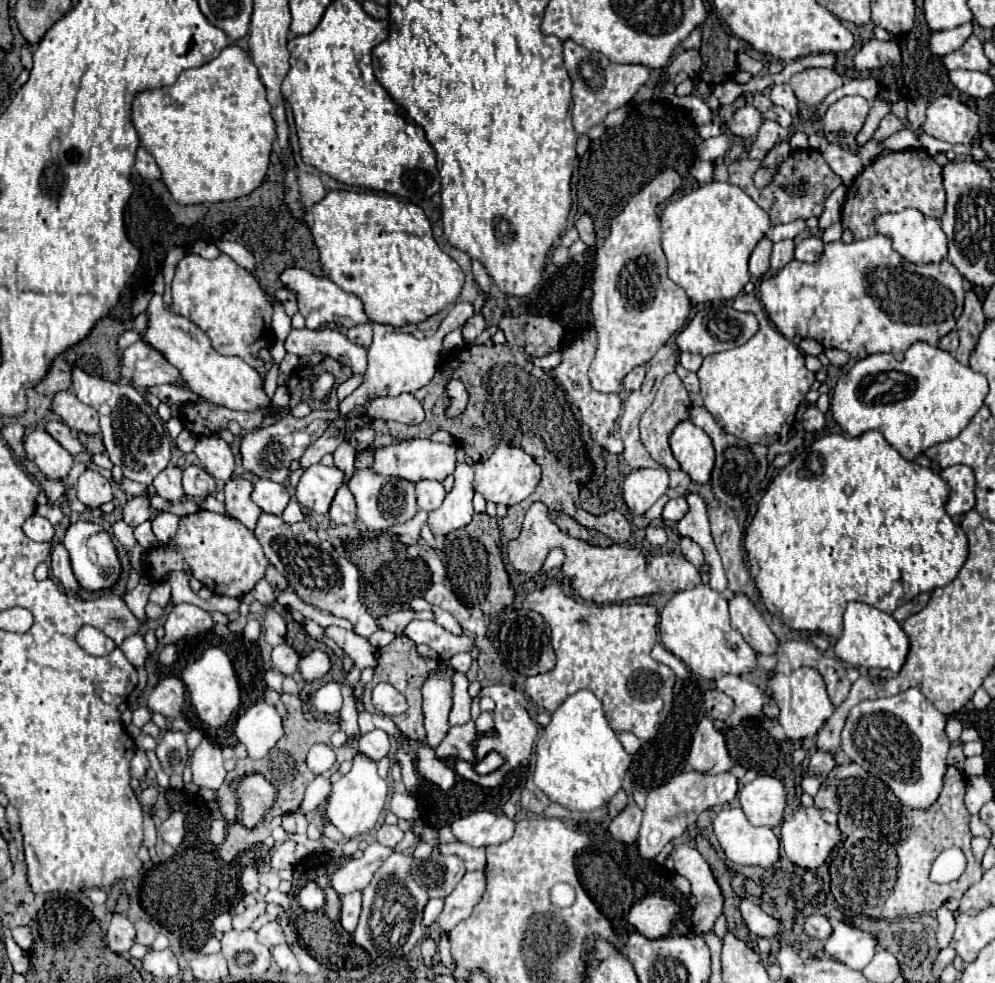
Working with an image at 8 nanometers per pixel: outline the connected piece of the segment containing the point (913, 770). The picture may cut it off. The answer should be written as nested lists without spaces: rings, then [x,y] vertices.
[[[908,688],[890,698],[862,700],[856,704],[842,730],[842,750],[866,772],[886,782],[902,804],[928,808],[942,792],[942,778],[950,742],[944,734],[944,714],[918,690]]]

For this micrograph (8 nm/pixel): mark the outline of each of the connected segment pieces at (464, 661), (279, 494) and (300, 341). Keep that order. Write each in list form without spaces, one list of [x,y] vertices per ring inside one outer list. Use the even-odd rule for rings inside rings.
[[[456,654],[456,656],[450,658],[450,664],[458,672],[468,672],[470,664],[472,664],[472,656],[470,654]]]
[[[258,480],[254,484],[254,492],[252,492],[252,500],[254,504],[258,504],[264,512],[270,514],[282,514],[286,504],[290,502],[290,494],[286,490],[286,486],[272,482],[272,480]]]
[[[292,330],[284,342],[286,352],[296,356],[310,356],[314,352],[328,354],[338,362],[350,366],[352,374],[366,372],[366,348],[352,344],[344,334],[338,330]]]

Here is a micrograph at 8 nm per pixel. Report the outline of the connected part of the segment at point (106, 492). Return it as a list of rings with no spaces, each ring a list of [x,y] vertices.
[[[86,470],[78,478],[76,490],[78,490],[78,500],[84,502],[88,508],[102,506],[114,498],[112,496],[112,482],[94,470]]]

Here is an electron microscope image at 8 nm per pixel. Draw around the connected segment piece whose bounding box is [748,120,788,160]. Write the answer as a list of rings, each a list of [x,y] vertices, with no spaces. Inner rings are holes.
[[[764,120],[764,124],[760,126],[758,136],[756,136],[756,140],[754,140],[748,156],[762,160],[776,144],[780,144],[786,138],[788,138],[788,130],[786,128],[782,128],[778,122]]]

